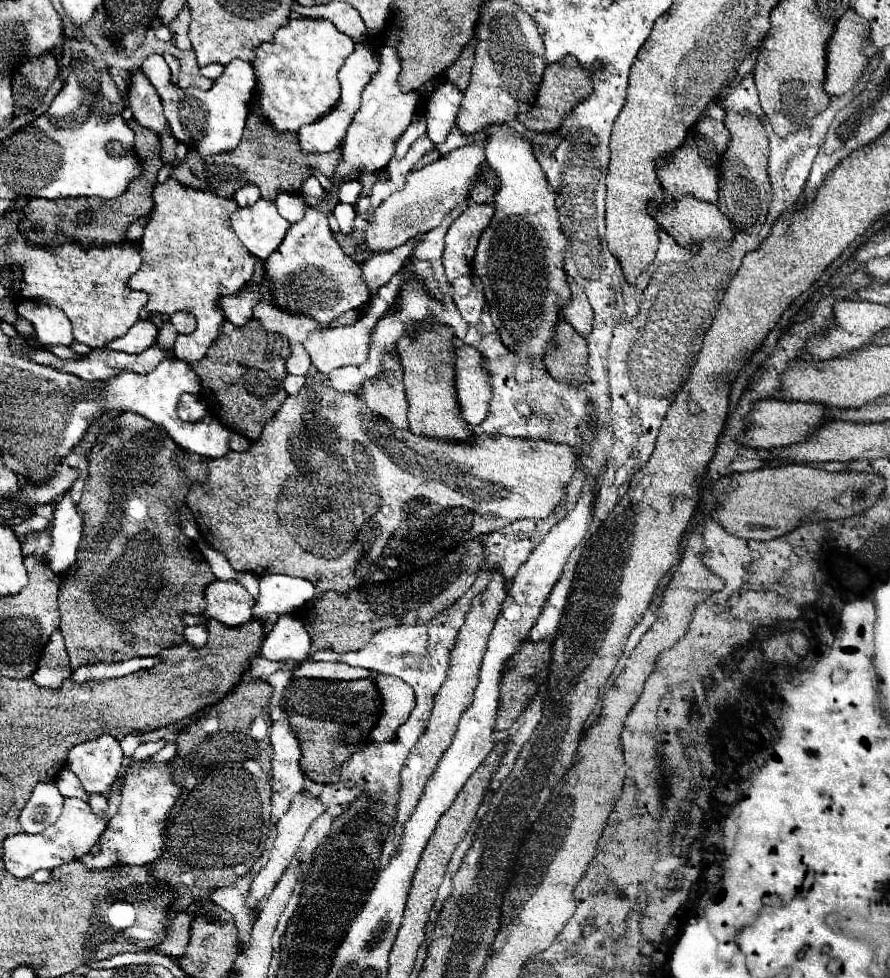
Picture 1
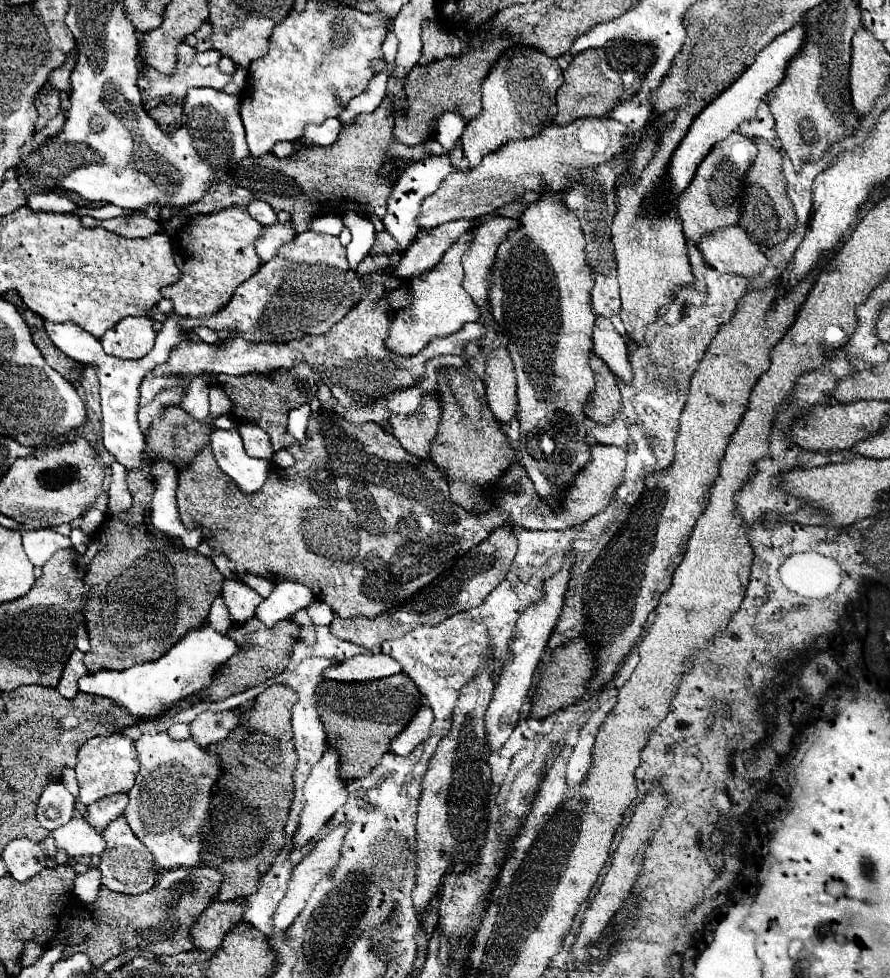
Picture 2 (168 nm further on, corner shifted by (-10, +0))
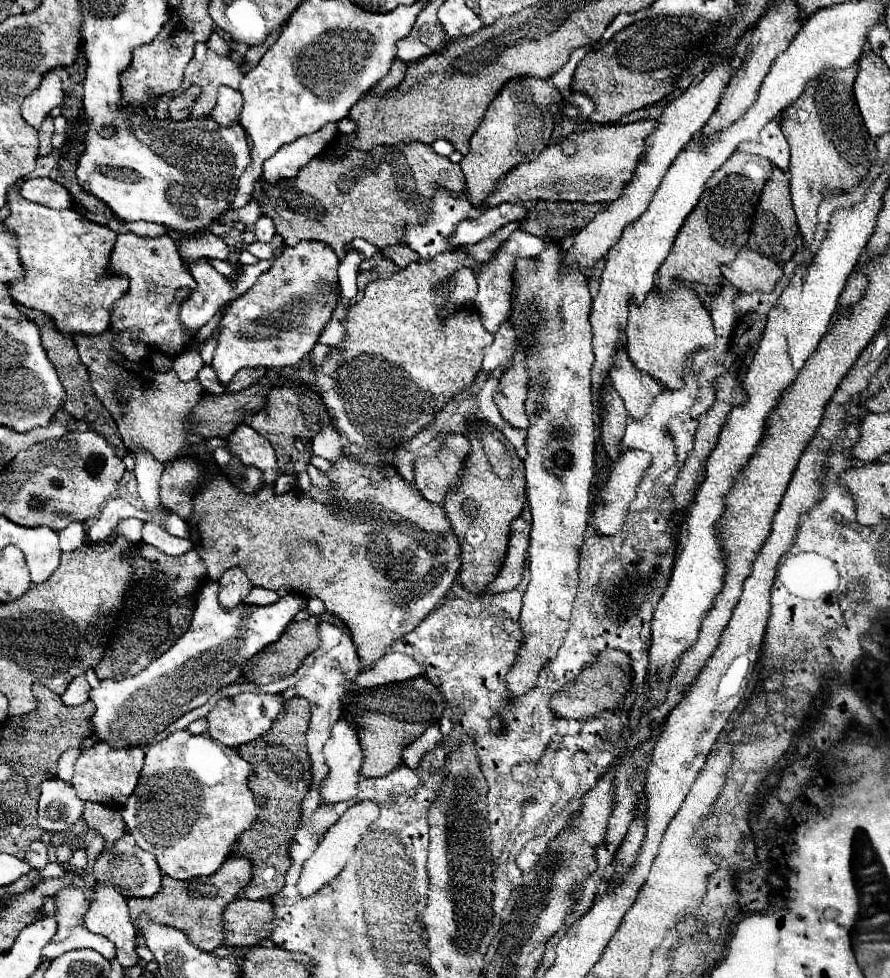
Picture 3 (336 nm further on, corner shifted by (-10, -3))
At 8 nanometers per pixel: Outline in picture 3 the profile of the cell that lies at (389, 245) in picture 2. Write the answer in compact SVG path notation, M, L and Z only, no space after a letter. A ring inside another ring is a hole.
M390 246L390 248L386 248L386 250L382 250L382 254L386 256L386 258L390 258L398 268L406 268L410 262L418 262L420 260L420 256L414 252L414 250L410 250L408 246Z

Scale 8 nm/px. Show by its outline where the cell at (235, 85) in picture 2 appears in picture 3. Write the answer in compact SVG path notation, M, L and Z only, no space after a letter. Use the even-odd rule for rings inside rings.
M222 86L222 90L218 92L216 108L212 110L210 118L220 126L234 126L234 124L240 124L238 122L240 108L242 108L242 94L234 88Z

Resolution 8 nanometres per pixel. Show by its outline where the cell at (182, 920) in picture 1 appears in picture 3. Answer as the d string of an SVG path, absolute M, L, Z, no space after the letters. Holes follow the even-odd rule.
M234 900L224 912L226 946L256 946L270 936L270 918L274 918L274 906L270 900Z

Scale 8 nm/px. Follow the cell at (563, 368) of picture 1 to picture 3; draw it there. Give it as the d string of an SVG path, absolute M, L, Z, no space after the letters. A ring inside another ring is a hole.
M606 386L606 390L602 392L602 398L604 398L604 422L602 422L602 444L606 448L606 454L610 460L616 460L622 450L618 448L622 436L624 436L624 430L626 430L626 420L628 420L628 412L624 408L624 402L622 398L618 396L618 392L612 388L612 386Z

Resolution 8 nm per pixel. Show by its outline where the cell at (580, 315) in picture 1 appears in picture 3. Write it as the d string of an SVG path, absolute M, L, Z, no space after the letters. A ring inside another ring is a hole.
M618 350L618 366L610 372L610 378L616 392L624 398L630 418L634 420L642 420L648 414L646 410L650 408L652 400L664 392L658 382L632 364L626 350Z

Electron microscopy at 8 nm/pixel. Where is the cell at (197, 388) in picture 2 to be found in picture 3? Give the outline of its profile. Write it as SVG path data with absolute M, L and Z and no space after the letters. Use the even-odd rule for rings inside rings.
M304 240L294 248L288 246L274 262L274 266L268 272L260 274L256 284L244 296L228 304L218 326L218 346L212 360L212 368L216 370L222 384L228 384L240 368L284 368L302 362L302 358L314 348L320 330L328 322L332 308L338 302L338 262L340 260L336 258L334 250L324 242Z

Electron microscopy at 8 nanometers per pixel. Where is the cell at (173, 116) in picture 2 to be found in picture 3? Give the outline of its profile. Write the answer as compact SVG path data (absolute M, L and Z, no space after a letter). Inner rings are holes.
M190 86L184 94L180 94L180 96L174 96L172 98L172 102L170 102L170 120L186 120L188 116L190 116L190 112L192 112L192 108L194 108L194 102L196 102L196 98L198 98L198 94L200 94L202 90L198 90L198 86Z

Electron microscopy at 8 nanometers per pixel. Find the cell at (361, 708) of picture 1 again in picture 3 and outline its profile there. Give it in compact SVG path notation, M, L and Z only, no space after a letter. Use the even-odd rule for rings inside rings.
M414 678L410 682L356 690L344 700L344 714L352 716L360 730L364 764L362 776L386 776L402 764L402 750L420 738L428 726L438 724L446 710L440 690L428 678Z

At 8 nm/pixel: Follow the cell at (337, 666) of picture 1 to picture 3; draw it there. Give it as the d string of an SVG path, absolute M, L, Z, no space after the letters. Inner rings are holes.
M388 652L374 668L362 670L354 684L360 688L374 688L374 686L386 686L394 682L404 682L422 676L422 666L414 662L414 658L408 658L406 654Z

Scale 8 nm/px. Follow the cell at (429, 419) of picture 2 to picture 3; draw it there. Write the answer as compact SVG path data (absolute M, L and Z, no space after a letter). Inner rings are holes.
M452 434L444 446L446 450L440 450L436 458L420 458L414 468L420 494L434 504L442 504L446 494L458 486L464 460L470 452L470 440L466 436Z

